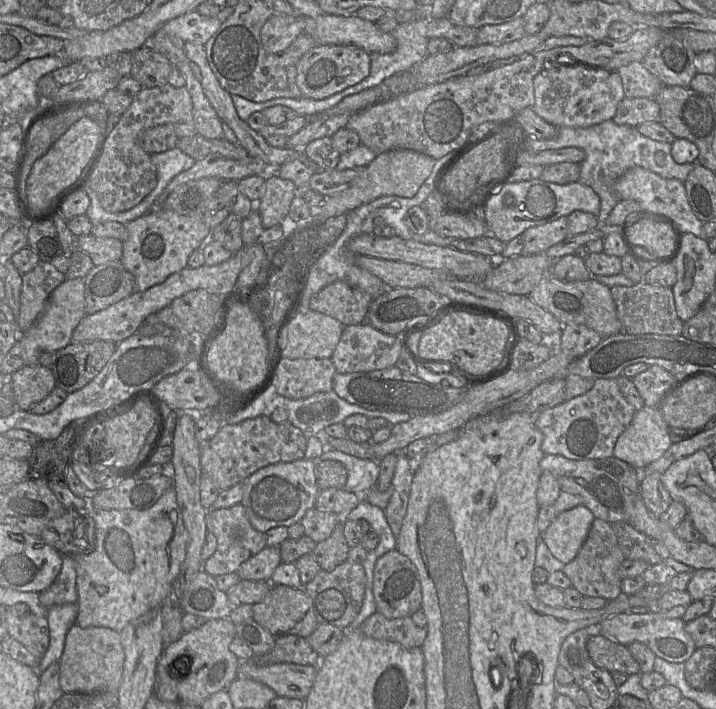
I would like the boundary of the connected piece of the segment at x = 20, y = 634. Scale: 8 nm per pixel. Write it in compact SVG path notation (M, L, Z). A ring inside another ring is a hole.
M10 609L5 614L9 637L25 646L37 659L43 657L49 647L49 629L46 617L15 616Z

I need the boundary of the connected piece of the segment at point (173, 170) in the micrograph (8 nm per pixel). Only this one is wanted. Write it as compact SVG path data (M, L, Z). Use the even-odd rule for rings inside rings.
M178 147L152 154L151 161L157 171L157 185L151 193L139 204L142 207L153 207L163 194L171 180L181 172L190 169L196 162L192 157L182 152Z

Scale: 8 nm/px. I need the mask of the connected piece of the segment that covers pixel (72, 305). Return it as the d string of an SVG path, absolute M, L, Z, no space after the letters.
M66 279L51 293L43 313L34 324L25 332L19 331L19 338L25 350L25 364L39 364L41 352L55 352L69 345L75 328L85 315L84 279Z

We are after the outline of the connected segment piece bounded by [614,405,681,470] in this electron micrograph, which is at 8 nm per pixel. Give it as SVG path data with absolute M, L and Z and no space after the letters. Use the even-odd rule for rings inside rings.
M644 406L635 412L630 425L618 437L614 456L621 459L637 470L644 470L650 463L659 459L670 446L681 437L674 437L671 429L664 422L658 407Z

